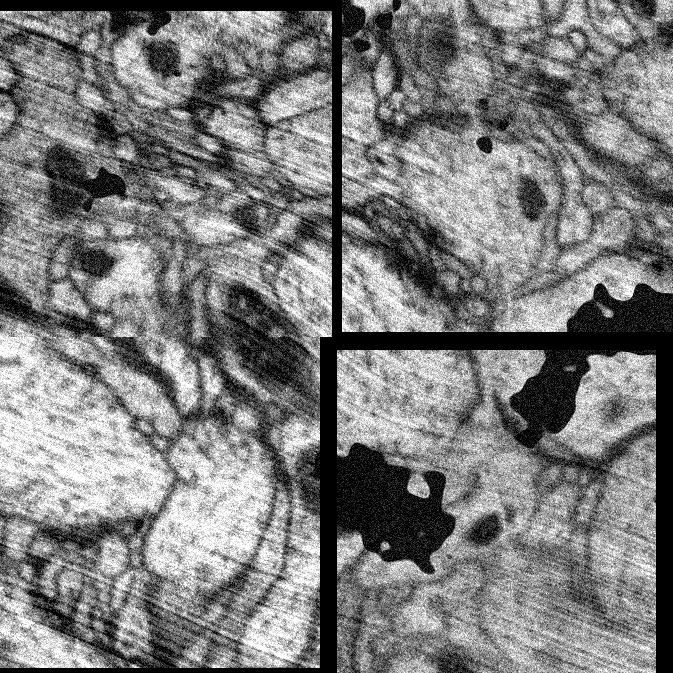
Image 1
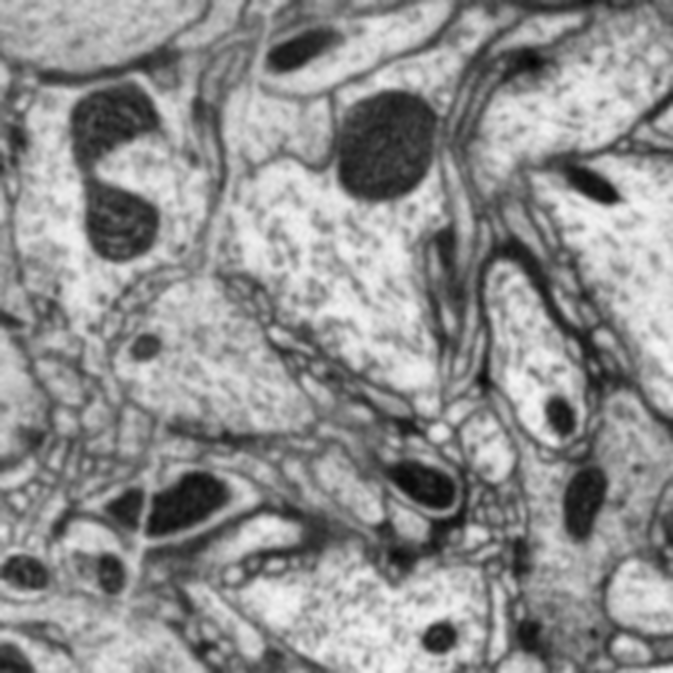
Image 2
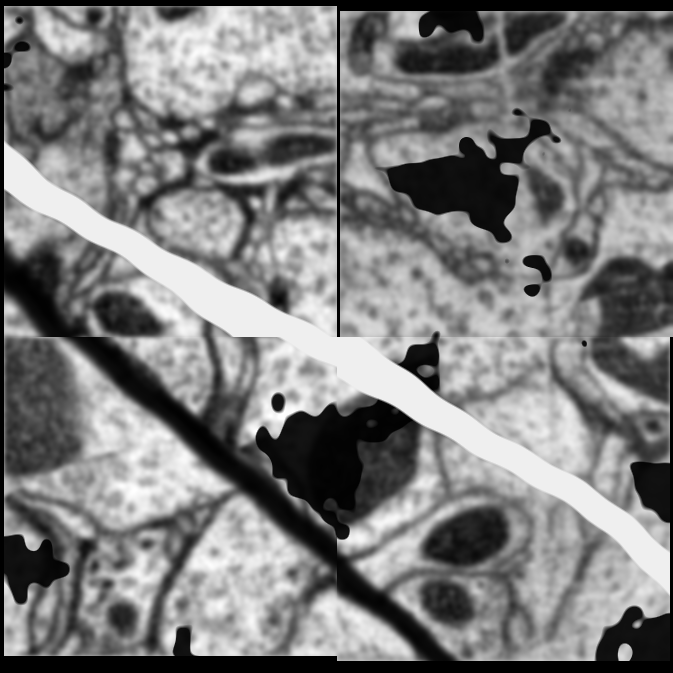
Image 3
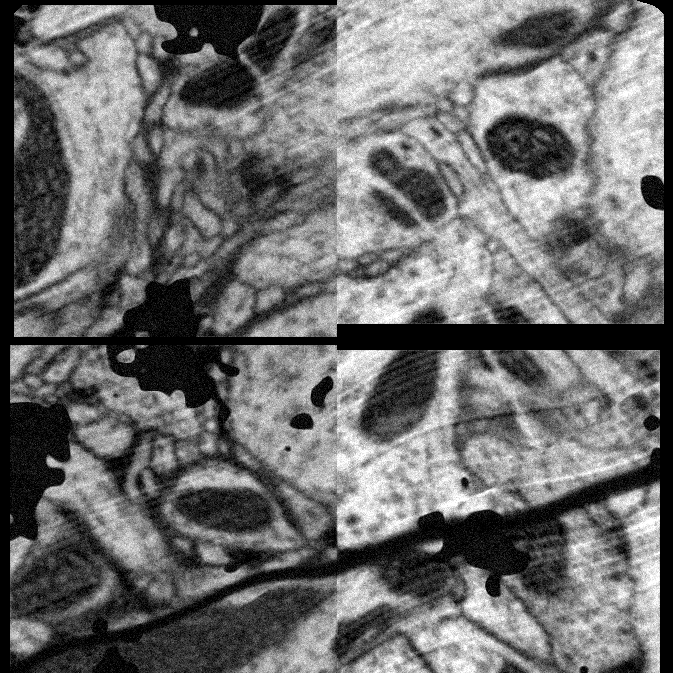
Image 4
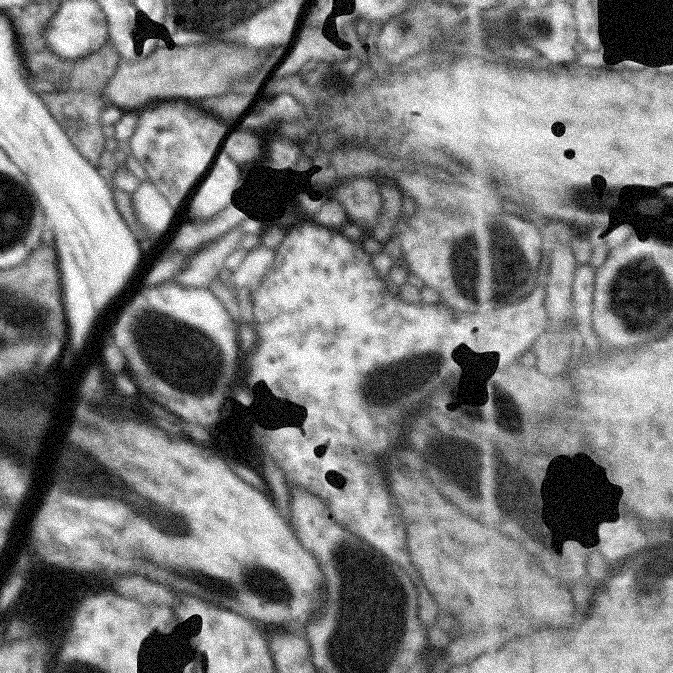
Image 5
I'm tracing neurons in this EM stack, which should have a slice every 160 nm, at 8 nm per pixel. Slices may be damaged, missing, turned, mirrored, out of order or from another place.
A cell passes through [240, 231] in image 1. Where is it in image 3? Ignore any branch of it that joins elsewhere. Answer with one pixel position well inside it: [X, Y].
[209, 223]

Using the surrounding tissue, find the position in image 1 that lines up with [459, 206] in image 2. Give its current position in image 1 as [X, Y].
[248, 441]

